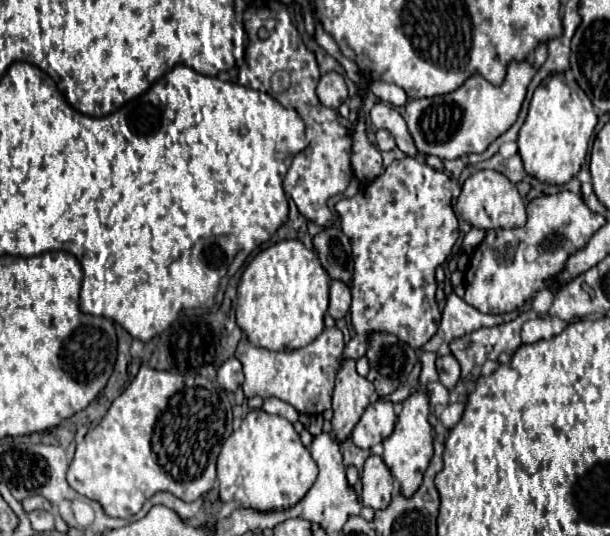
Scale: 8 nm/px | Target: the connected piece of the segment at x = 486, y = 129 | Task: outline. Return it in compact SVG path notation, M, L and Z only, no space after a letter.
M527 60L513 62L501 86L493 86L485 78L473 76L461 88L445 96L409 100L405 104L405 122L417 152L421 156L437 156L441 160L455 160L467 154L483 154L495 138L499 138L515 124L533 76L535 68Z

